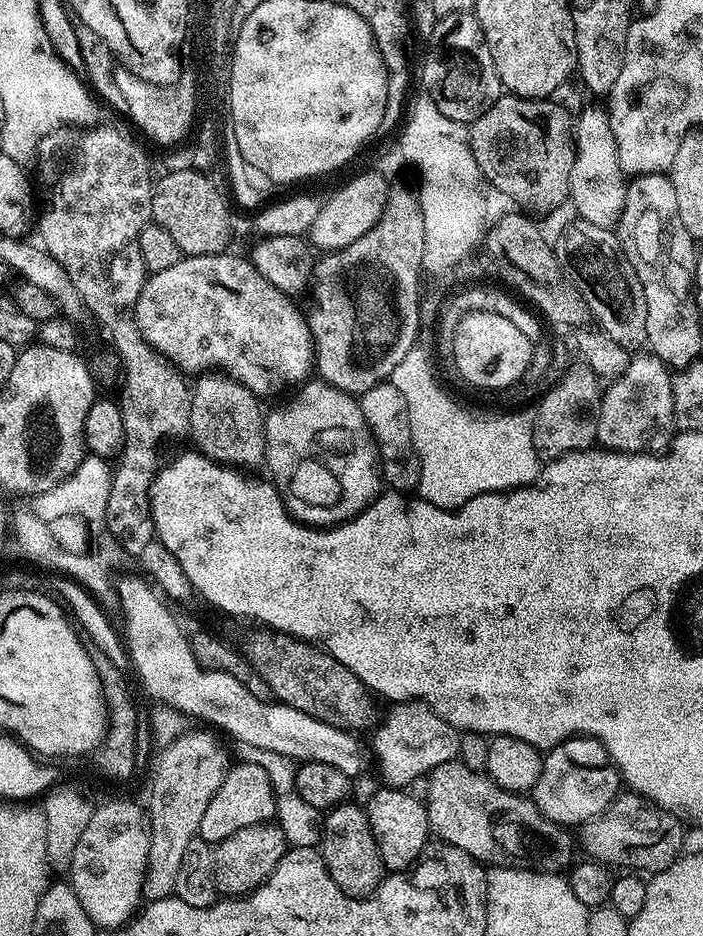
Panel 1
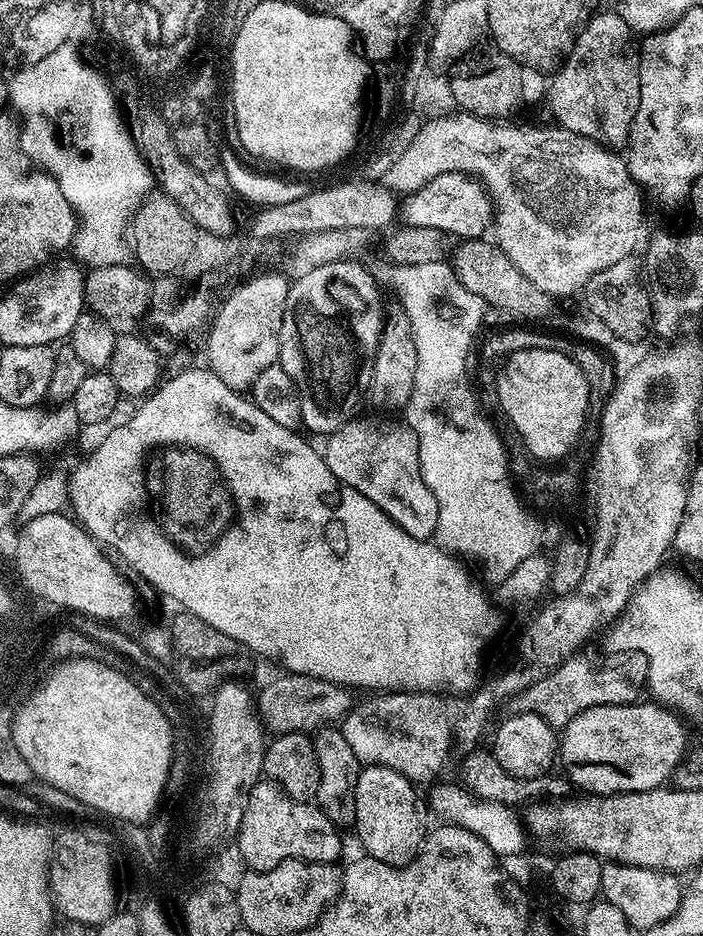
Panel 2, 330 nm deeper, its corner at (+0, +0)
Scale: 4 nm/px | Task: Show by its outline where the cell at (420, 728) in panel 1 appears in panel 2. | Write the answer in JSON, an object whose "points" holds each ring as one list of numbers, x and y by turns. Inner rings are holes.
{"points":[[577,654,569,660,563,660,559,666,541,680,526,686,517,696,509,696,502,708,509,716,517,716,523,712,538,714,542,722,554,729,563,730,570,718,582,714,590,706,603,704,631,704,637,699,636,688,616,668,603,668,595,664,585,654]]}

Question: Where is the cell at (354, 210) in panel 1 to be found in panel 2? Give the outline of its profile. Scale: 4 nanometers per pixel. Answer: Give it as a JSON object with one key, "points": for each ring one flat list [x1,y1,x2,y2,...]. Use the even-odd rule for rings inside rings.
{"points":[[451,172,436,176,426,186,422,186,417,192,409,192,403,197,402,203,398,208,399,219,407,227,430,227,435,230,442,230,452,238,480,238,489,231,490,225,494,220,494,209,488,194,484,190,484,185,475,176,466,176,463,172]]}

